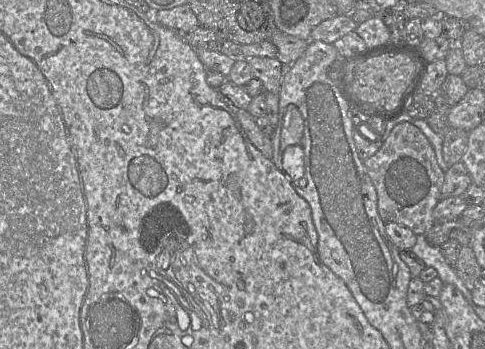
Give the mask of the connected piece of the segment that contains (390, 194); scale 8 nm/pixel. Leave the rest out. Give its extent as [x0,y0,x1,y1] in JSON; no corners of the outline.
[363,122,445,235]

